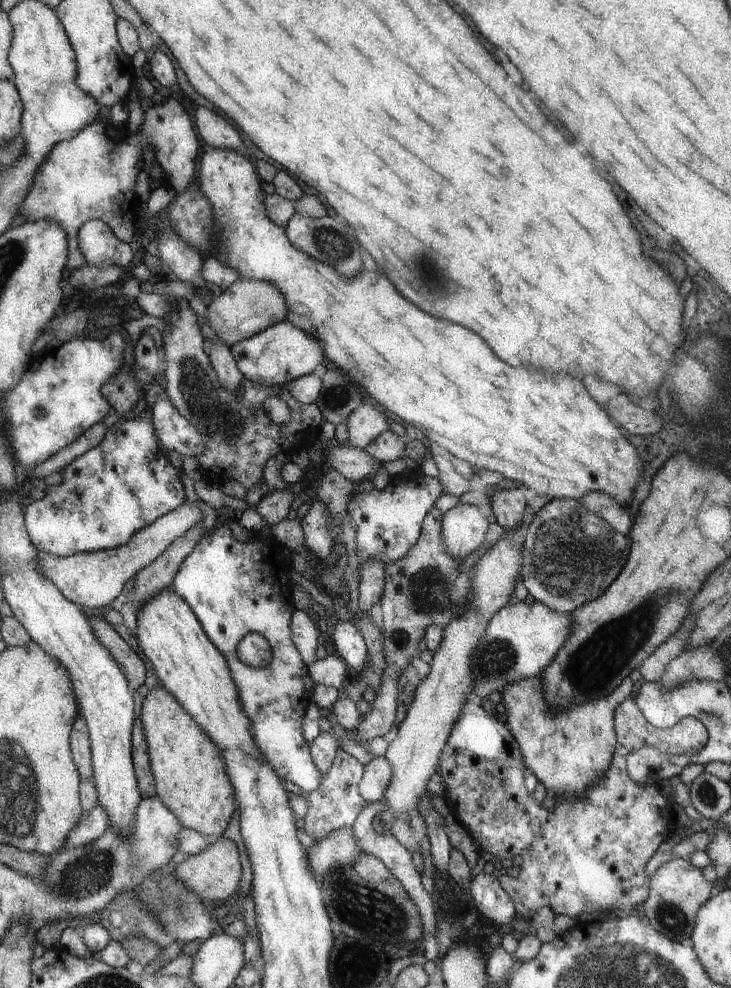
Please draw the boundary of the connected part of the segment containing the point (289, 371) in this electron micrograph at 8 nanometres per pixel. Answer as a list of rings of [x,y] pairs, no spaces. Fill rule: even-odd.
[[[290,318],[234,343],[231,351],[244,378],[264,386],[286,385],[301,376],[313,373],[324,356],[320,342],[316,342],[312,335],[294,326]]]

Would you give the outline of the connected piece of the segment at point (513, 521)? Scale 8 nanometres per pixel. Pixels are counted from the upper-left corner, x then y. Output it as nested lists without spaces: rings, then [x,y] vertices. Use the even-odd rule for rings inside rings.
[[[498,490],[494,491],[491,498],[491,506],[497,518],[497,522],[505,529],[517,527],[525,517],[526,500],[522,496],[522,490]]]

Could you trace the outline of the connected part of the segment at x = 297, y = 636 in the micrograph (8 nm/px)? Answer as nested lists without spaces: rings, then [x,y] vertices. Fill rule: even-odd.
[[[296,609],[295,616],[291,620],[293,640],[308,666],[318,660],[316,648],[320,644],[318,638],[321,634],[319,628],[315,627],[315,621],[310,613],[298,609]]]

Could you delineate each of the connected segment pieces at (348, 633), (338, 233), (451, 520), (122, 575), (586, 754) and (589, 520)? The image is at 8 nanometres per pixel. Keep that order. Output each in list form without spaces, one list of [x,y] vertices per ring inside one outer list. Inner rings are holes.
[[[342,617],[335,626],[333,646],[356,677],[368,662],[368,651],[362,633],[349,617]]]
[[[295,212],[285,228],[291,243],[297,249],[304,251],[317,261],[340,268],[340,272],[344,272],[344,276],[354,276],[362,270],[364,260],[362,260],[362,254],[360,254],[360,244],[358,244],[358,238],[354,234],[354,228],[350,224],[338,222],[338,220],[330,218],[330,215],[313,219]]]
[[[458,503],[443,514],[442,539],[445,552],[456,559],[463,559],[478,550],[486,540],[488,520],[475,505]]]
[[[184,502],[180,508],[175,508],[174,512],[169,512],[166,516],[161,516],[148,526],[141,528],[127,545],[120,548],[85,551],[71,557],[59,557],[39,550],[41,569],[70,600],[91,608],[106,608],[124,592],[130,578],[156,560],[174,539],[200,521],[202,521],[200,508],[188,506]]]
[[[543,672],[535,677],[519,678],[501,690],[508,713],[506,723],[519,740],[524,760],[538,782],[555,792],[556,797],[579,796],[597,783],[614,758],[618,737],[615,735],[615,711],[624,699],[635,694],[630,675],[608,697],[568,705],[563,709],[544,709],[547,704],[541,685]]]
[[[588,492],[580,500],[552,500],[536,512],[527,529],[528,536],[523,546],[522,582],[536,601],[557,611],[572,613],[576,607],[598,599],[622,572],[630,552],[630,528],[630,510],[620,506],[612,496],[604,492]],[[590,496],[592,500],[596,496],[596,510],[588,506]]]

